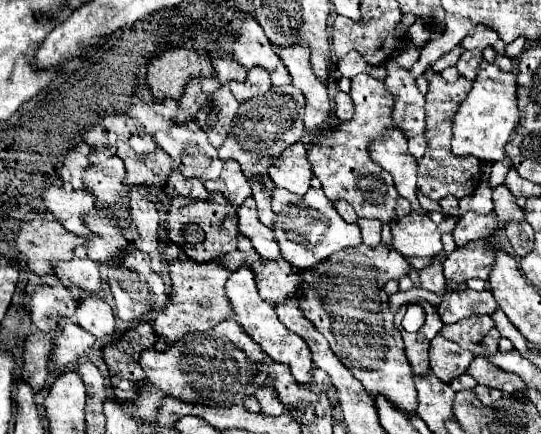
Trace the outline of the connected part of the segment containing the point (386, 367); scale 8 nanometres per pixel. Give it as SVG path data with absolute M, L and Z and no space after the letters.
M359 244L349 250L341 250L341 254L331 254L317 270L303 270L303 294L305 298L299 302L305 316L317 326L317 330L327 338L331 350L335 356L351 370L351 374L363 384L363 388L369 394L381 394L385 396L395 408L399 408L403 414L413 416L417 410L417 390L413 382L413 370L405 356L405 346L401 334L397 334L397 328L393 326L391 310L387 304L387 294L383 290L385 282L391 278L399 280L403 274L409 276L413 266L395 250L379 244L377 248L369 248L365 244Z

